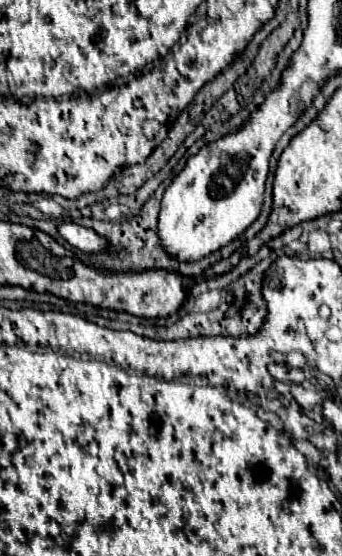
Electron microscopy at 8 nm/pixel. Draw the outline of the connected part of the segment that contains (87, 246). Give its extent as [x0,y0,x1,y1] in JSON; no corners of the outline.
[58,222,106,252]

